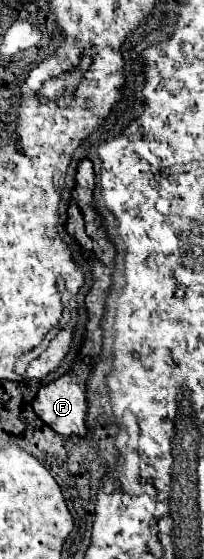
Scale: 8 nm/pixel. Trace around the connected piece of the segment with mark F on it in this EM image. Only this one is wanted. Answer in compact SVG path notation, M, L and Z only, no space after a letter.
M72 369L68 373L64 373L62 377L58 377L56 381L42 385L32 401L32 407L36 411L36 415L48 423L56 433L60 435L84 435L86 433L86 425L84 425L84 417L86 417L86 395L84 395L84 387L86 387L86 379L88 373L72 373Z

